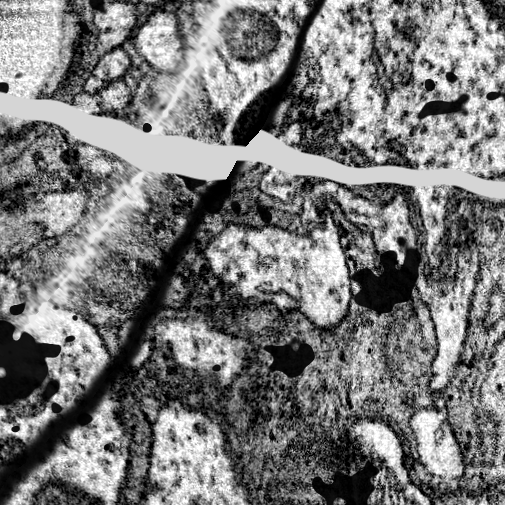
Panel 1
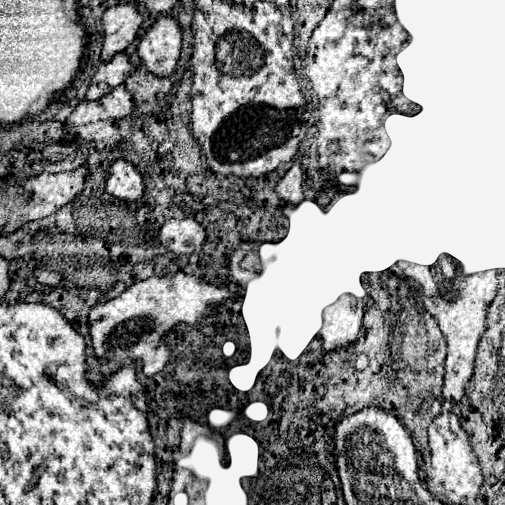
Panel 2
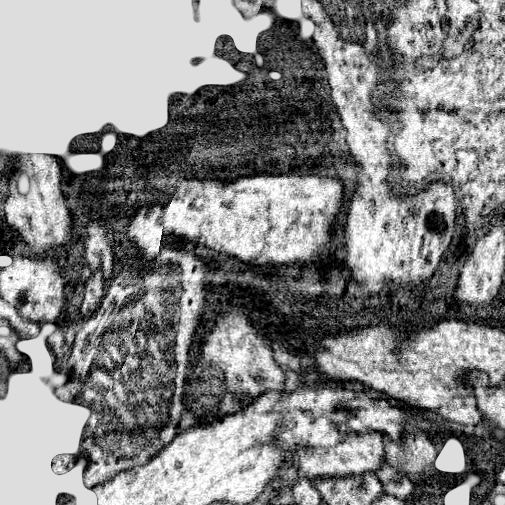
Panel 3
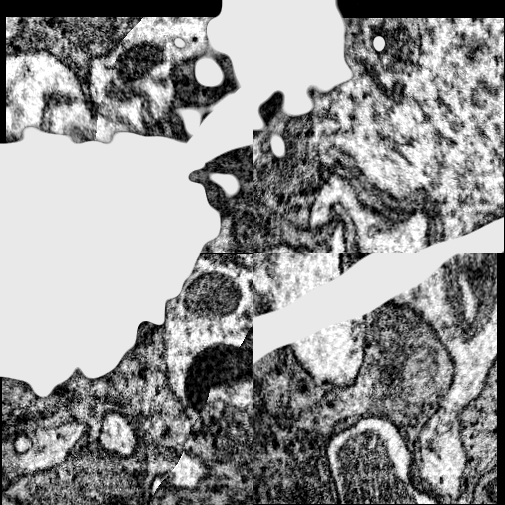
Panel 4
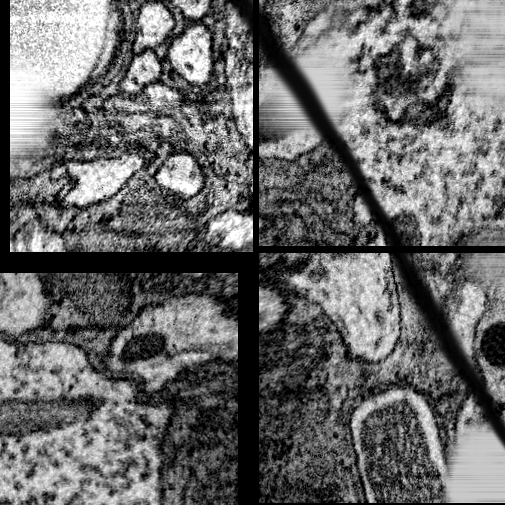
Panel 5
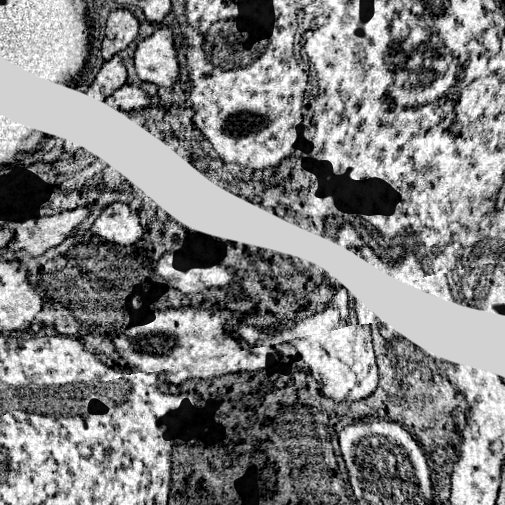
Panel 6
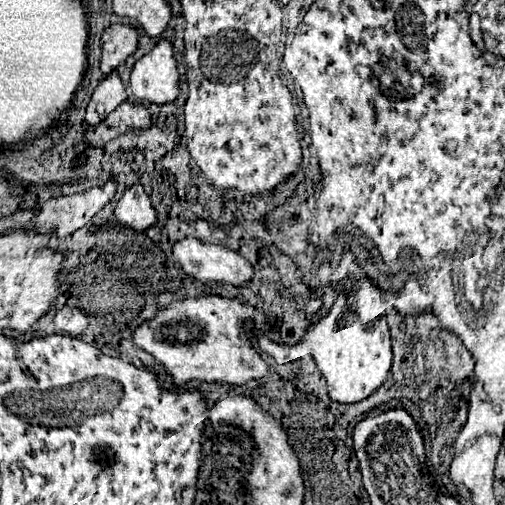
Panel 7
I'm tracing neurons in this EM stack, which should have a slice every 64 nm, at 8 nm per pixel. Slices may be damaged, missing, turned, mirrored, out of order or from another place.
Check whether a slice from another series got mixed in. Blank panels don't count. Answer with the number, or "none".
3

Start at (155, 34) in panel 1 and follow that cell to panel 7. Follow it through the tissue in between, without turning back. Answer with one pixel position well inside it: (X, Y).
(156, 79)

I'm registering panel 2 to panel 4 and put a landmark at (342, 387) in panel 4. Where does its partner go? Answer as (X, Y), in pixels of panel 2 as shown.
(346, 368)

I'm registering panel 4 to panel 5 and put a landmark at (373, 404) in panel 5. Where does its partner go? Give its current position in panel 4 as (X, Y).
(342, 434)

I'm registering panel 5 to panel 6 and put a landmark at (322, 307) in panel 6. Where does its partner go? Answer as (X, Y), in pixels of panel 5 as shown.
(366, 258)

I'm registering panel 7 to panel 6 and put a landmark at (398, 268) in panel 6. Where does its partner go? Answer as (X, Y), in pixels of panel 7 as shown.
(396, 281)

